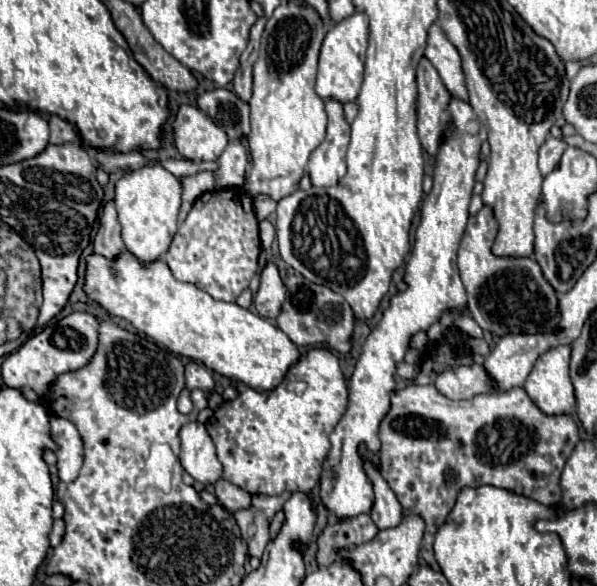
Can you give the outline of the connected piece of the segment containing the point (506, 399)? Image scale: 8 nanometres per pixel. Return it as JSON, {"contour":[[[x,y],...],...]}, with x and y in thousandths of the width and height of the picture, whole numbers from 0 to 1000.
{"contour":[[[693,655],[657,676],[657,696],[637,724],[637,809],[663,843],[673,867],[704,881],[714,891],[717,911],[730,911],[760,867],[771,836],[781,829],[834,829],[894,850],[911,863],[935,863],[941,857],[938,809],[968,751],[968,727],[955,710],[908,706],[874,662],[801,672],[787,683],[754,683],[730,666],[727,655]]]}

